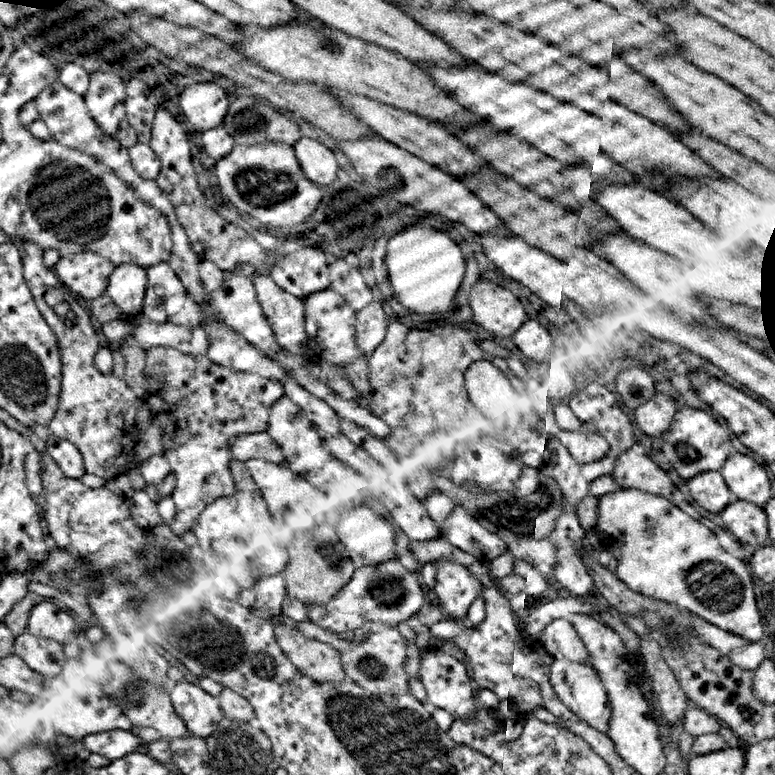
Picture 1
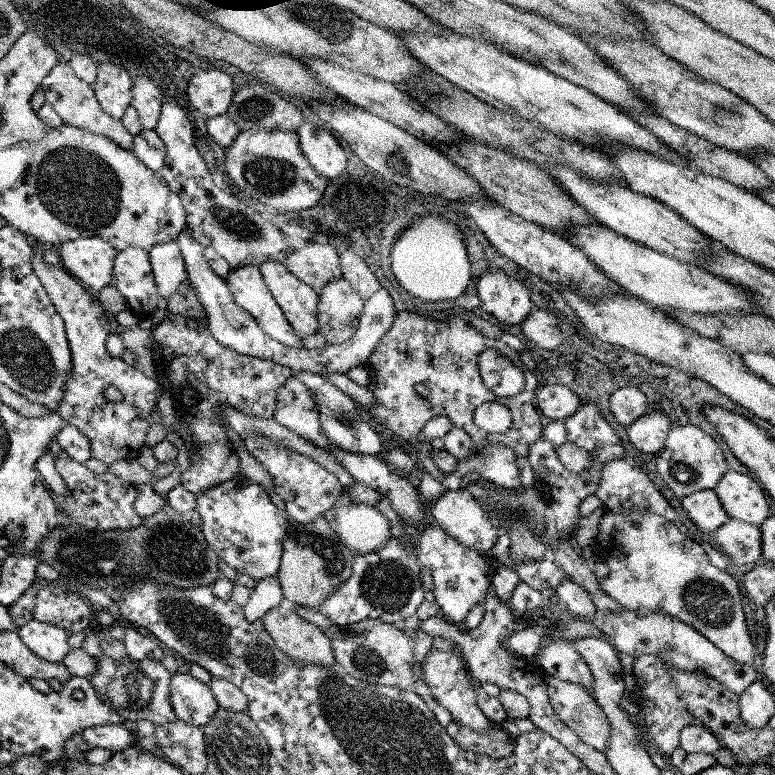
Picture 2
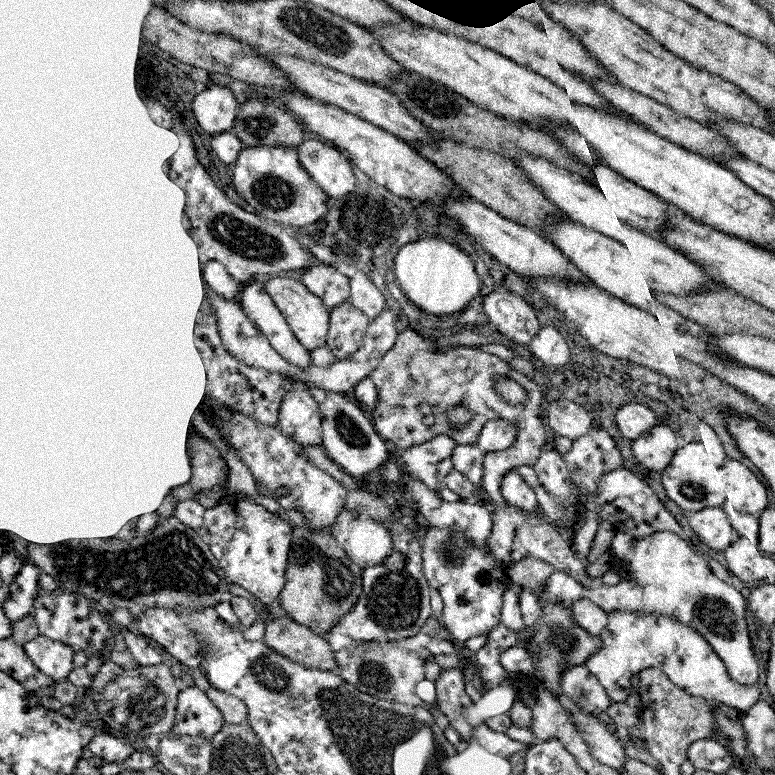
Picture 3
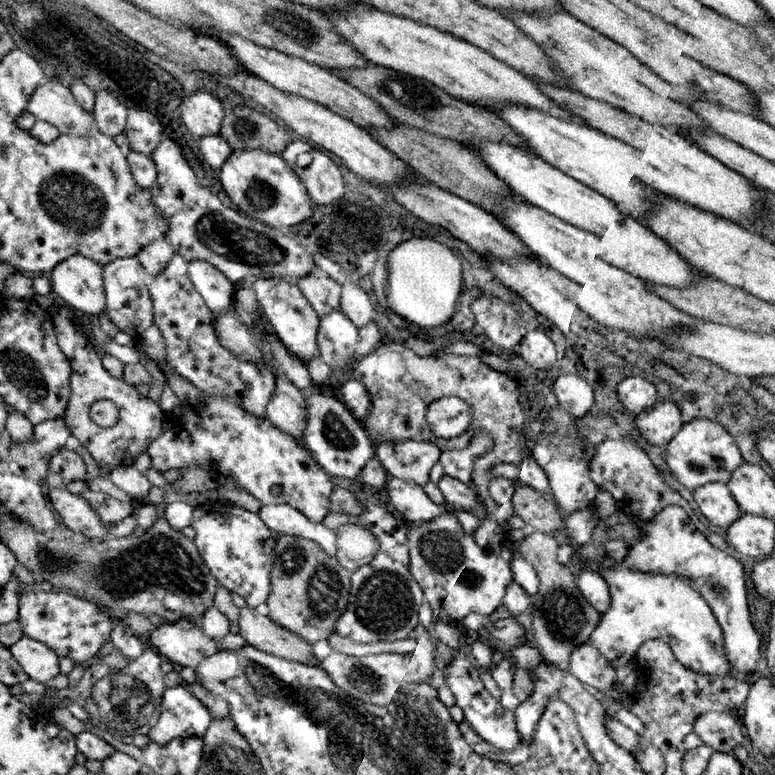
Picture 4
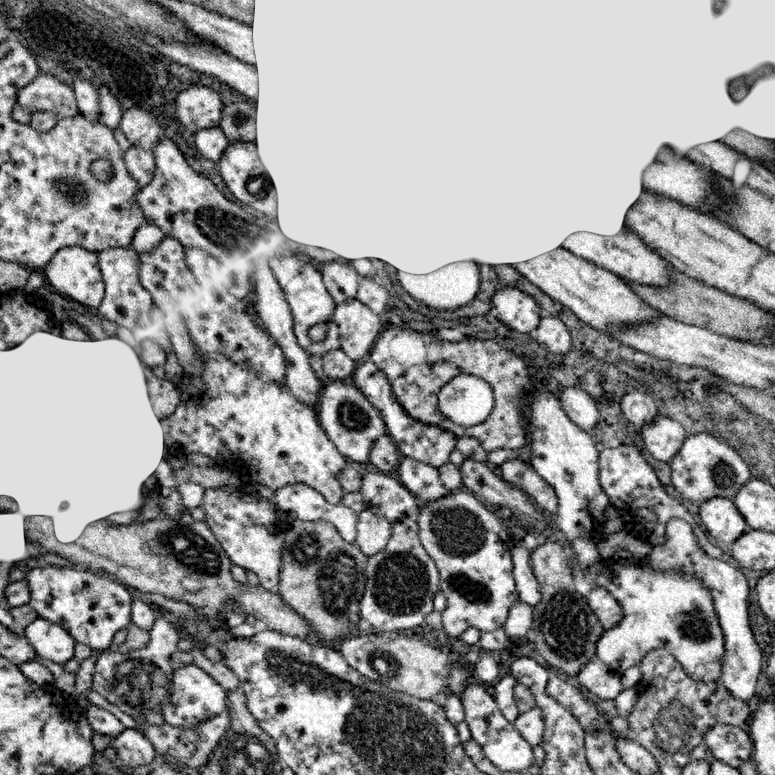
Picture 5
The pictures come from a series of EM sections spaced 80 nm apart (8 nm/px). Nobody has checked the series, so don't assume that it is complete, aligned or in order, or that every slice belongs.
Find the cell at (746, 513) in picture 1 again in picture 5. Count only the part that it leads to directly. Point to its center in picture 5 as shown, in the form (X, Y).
(758, 550)

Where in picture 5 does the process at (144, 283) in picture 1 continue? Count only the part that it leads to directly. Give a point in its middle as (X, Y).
(127, 302)

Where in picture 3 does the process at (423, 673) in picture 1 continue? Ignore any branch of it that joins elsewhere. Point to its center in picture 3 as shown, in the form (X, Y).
(454, 701)

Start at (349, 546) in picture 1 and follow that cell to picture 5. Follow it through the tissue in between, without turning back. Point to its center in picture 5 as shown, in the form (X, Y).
(374, 532)

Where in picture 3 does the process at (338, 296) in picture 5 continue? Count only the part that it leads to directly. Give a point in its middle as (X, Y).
(333, 289)

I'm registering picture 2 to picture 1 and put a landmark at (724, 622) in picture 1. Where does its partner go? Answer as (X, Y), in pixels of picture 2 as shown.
(716, 637)

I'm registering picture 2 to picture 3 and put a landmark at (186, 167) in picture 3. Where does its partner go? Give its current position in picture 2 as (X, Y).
(180, 153)

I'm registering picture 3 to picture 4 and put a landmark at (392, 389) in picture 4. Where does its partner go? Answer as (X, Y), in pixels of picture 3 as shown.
(405, 388)

